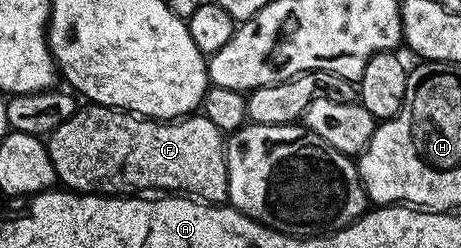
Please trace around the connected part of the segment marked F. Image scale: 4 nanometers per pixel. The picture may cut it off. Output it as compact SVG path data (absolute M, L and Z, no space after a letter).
M84 104L74 116L70 116L70 120L66 120L66 124L58 124L58 128L47 135L46 145L59 185L81 194L132 196L153 186L156 192L179 192L202 202L228 202L228 169L224 155L226 134L214 124L214 120L205 118L200 112L186 118L157 120L113 110L111 106Z

